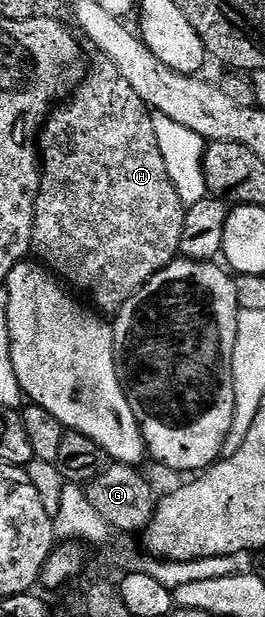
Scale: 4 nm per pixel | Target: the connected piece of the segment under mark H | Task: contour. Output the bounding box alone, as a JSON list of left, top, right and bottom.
[32,60,186,316]

